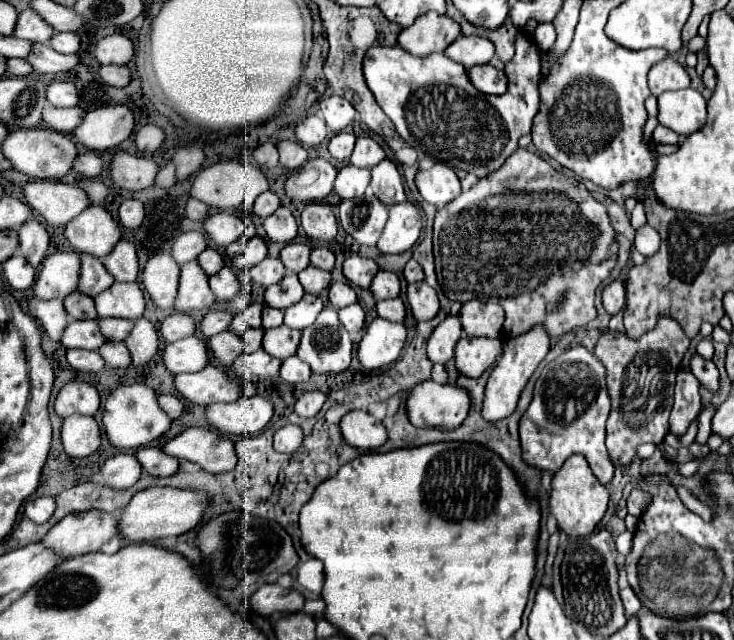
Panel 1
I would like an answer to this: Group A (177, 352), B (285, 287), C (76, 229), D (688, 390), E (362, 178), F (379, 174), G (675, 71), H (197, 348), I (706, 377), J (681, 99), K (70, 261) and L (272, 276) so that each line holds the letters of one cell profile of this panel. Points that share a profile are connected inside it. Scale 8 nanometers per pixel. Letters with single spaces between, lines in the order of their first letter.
A H
B
C
D
E
F
G
I
J
K
L

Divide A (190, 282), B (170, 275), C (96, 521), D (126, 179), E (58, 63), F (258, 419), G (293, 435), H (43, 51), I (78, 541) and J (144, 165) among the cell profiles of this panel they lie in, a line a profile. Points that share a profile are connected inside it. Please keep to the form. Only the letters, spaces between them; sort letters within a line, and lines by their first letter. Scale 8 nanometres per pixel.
A
B
C I
D J
E H
F
G

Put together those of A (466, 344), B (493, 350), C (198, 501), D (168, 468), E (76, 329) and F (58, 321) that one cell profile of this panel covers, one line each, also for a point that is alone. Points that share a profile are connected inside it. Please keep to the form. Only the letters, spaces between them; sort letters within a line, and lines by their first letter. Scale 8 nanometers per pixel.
A B
C
D
E
F

